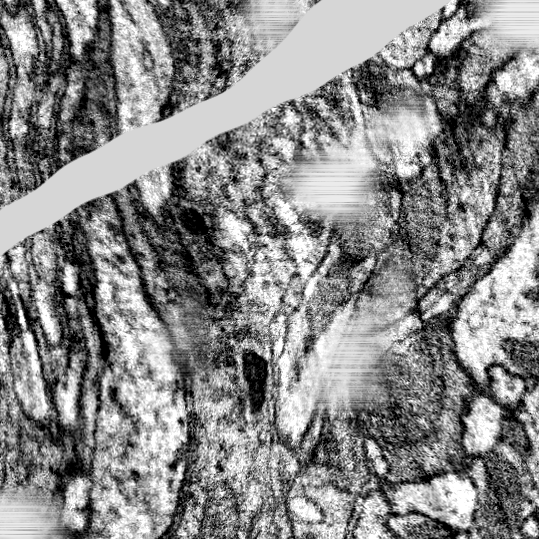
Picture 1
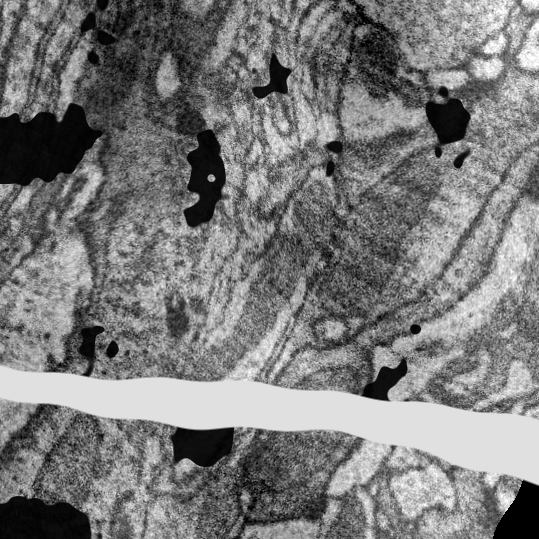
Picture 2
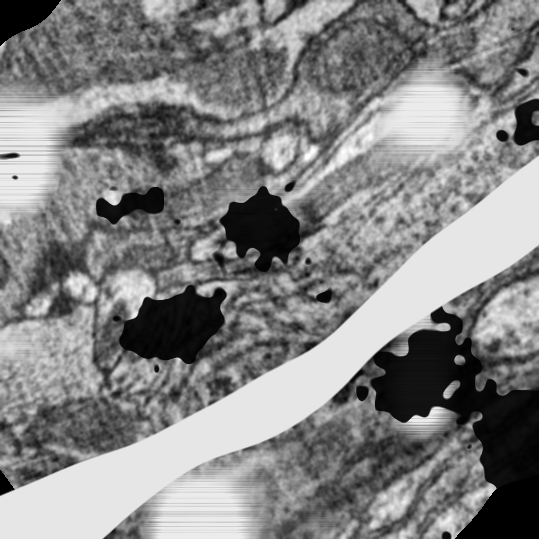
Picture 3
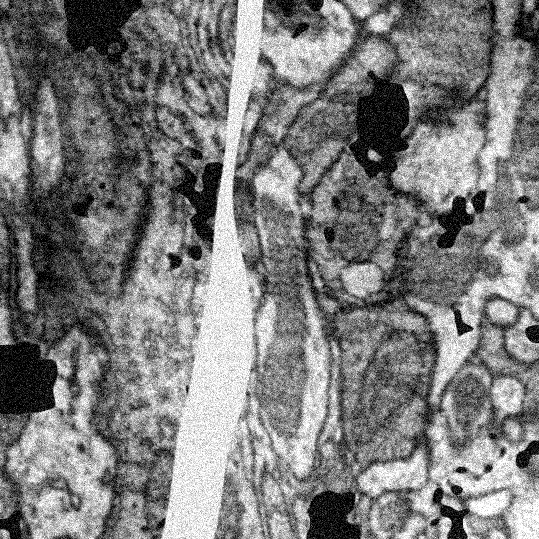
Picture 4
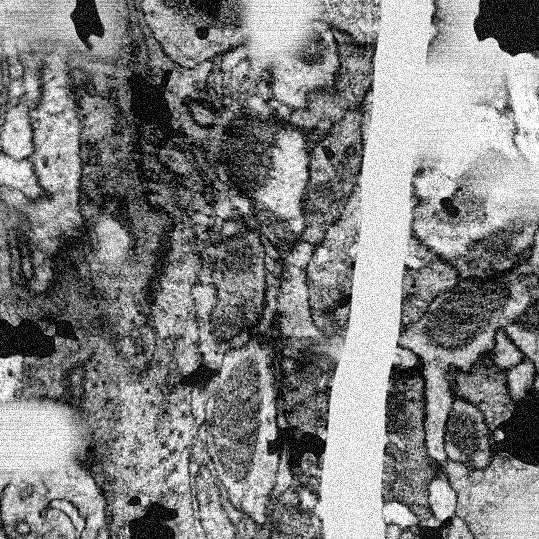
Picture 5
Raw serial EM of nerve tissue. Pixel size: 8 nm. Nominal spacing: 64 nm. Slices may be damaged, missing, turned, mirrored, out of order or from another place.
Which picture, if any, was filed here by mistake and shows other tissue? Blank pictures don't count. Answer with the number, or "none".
none

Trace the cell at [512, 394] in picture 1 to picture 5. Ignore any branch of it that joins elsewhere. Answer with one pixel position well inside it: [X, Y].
[506, 354]

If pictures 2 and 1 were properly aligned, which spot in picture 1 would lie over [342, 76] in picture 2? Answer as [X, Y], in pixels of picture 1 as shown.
[350, 101]

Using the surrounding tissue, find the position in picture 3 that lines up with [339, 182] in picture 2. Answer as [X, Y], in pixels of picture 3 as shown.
[183, 247]

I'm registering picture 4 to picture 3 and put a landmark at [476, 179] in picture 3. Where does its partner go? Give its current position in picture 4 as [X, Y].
[160, 412]

